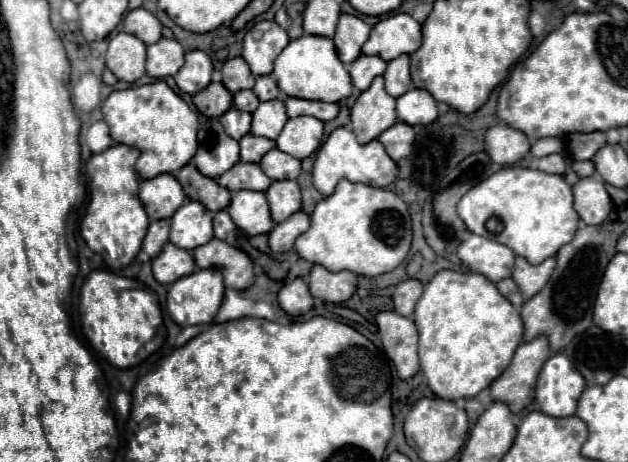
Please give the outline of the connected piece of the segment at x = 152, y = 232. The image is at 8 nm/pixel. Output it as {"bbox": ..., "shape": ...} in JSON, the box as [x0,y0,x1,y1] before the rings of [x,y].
{"bbox":[142,219,170,257],"shape":[[[160,219],[152,221],[142,245],[142,251],[146,251],[150,257],[156,257],[162,249],[162,245],[168,241],[170,235],[170,219]]]}

